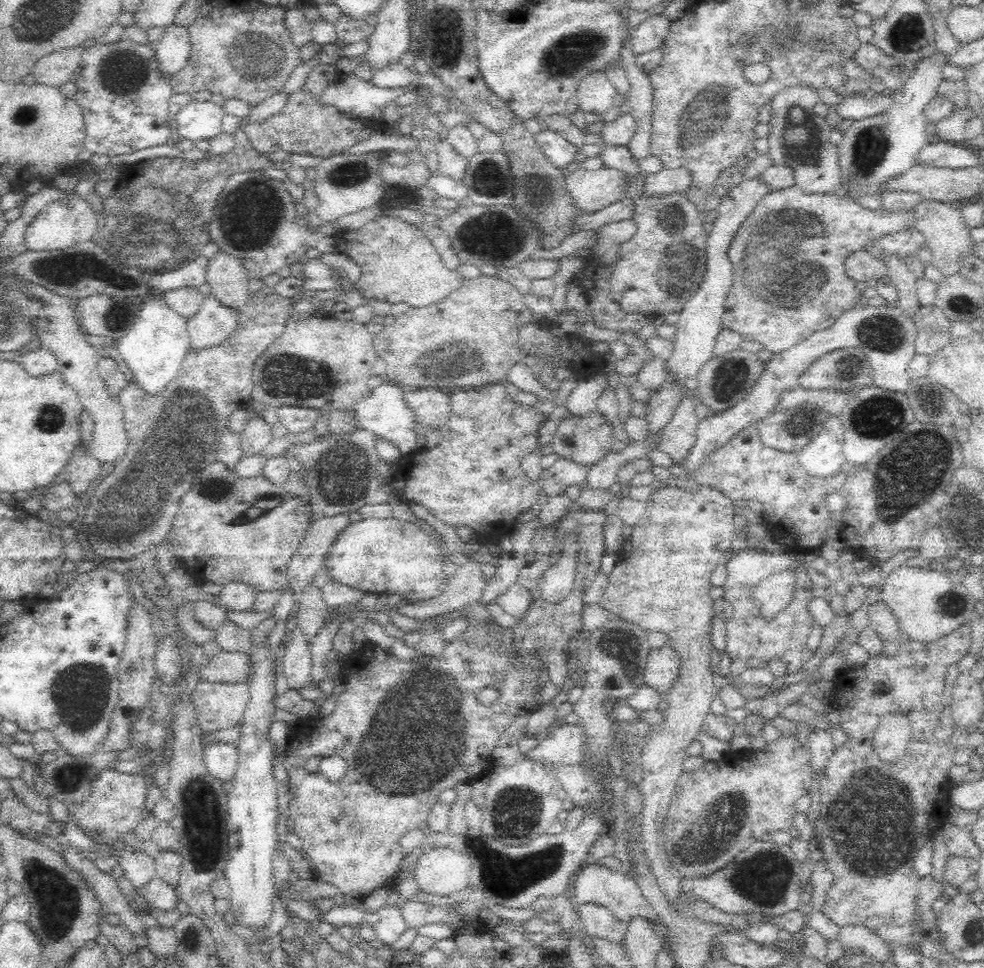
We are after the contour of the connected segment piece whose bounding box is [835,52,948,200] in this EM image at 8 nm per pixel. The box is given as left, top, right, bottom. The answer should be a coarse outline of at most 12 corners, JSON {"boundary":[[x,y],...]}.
{"boundary":[[948,56],[916,62],[886,112],[839,134],[839,182],[876,196],[927,143]]}

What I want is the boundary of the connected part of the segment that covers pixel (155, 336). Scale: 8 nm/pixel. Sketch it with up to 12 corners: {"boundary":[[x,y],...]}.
{"boundary":[[164,298],[141,310],[117,350],[156,396],[188,352],[187,320]]}

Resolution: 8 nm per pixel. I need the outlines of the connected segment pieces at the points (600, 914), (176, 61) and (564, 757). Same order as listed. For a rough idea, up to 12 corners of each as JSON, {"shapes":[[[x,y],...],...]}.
{"shapes":[[[577,906],[591,937],[615,943],[625,937],[629,923],[605,906]],[[170,24],[154,45],[162,78],[186,66],[187,28]],[[576,719],[528,752],[546,765],[580,765],[584,732]]]}

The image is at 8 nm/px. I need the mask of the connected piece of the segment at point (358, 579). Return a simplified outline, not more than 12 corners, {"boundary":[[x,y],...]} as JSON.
{"boundary":[[351,522],[326,558],[332,582],[404,599],[449,579],[428,531]]}

